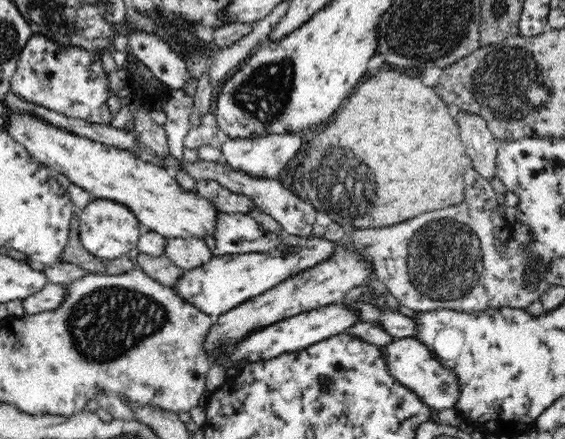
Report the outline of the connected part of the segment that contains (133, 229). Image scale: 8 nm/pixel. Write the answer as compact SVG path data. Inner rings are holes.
M93 198L86 207L77 212L80 241L84 249L92 255L115 261L127 257L130 250L137 247L144 228L128 206L109 199Z

